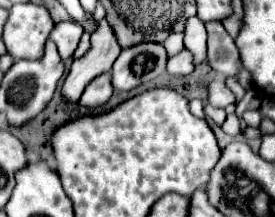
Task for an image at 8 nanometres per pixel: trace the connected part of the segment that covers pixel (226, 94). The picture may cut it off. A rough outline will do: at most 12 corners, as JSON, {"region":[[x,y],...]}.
{"region":[[224,78],[208,86],[208,102],[216,108],[236,104]]}

